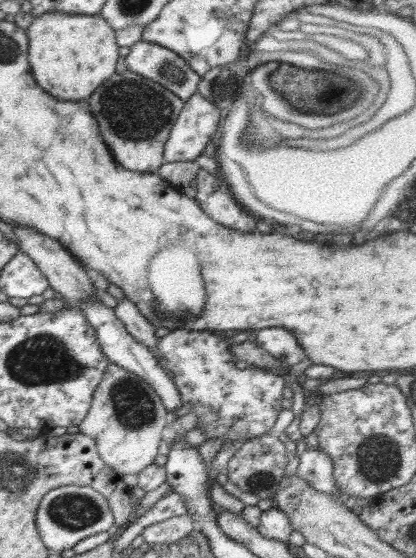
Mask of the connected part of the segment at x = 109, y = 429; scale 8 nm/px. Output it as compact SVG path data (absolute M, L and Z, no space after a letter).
M109 361L93 393L85 418L78 424L81 433L95 440L103 462L117 475L139 475L154 464L161 432L170 423L169 412L153 387L140 376Z

